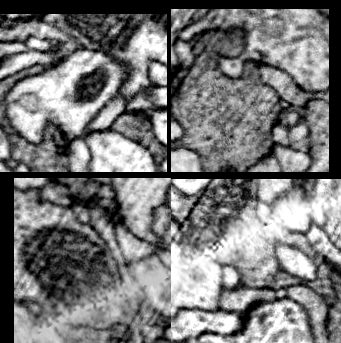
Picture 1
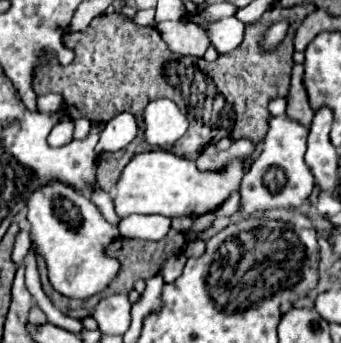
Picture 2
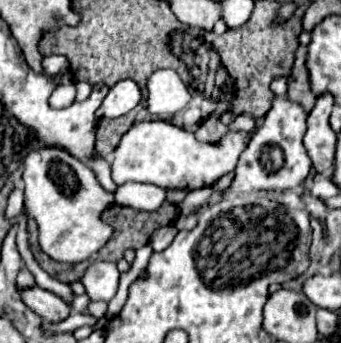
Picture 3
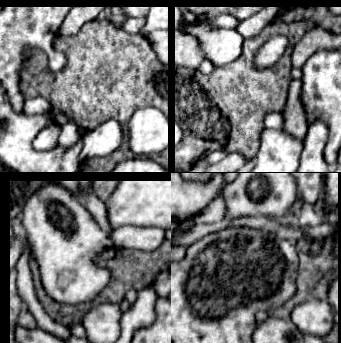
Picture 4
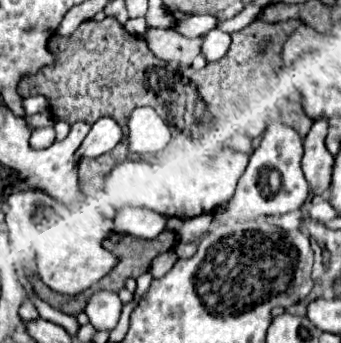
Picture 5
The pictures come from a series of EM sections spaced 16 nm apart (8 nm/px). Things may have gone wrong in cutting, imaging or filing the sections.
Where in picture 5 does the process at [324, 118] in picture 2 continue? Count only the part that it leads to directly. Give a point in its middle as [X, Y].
[317, 164]

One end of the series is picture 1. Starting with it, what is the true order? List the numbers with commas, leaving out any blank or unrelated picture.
1, 4, 2, 3, 5

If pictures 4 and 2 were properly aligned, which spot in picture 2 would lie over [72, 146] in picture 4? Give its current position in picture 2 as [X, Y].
[86, 141]

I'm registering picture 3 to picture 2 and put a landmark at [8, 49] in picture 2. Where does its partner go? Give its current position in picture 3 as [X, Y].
[17, 7]

